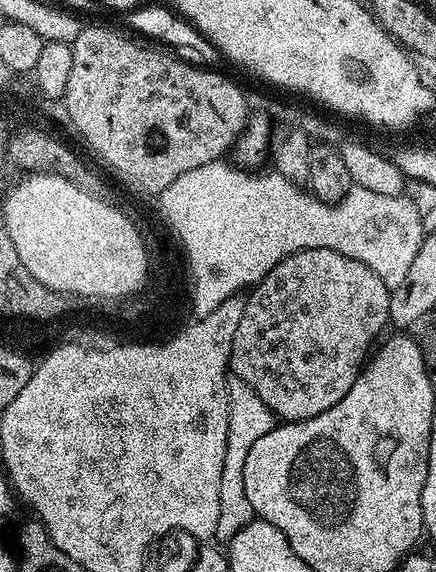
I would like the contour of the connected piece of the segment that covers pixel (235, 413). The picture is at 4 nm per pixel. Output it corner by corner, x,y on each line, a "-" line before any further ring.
229,374
228,377
228,436
226,437
226,461
222,461
222,485
218,492
218,529
215,538
227,541
254,518
252,506
246,497
246,485
244,484
244,466
246,465
246,453
250,453
250,445
258,441
258,437
266,437
272,428
277,426
278,420
272,414
270,408
242,381
237,375

